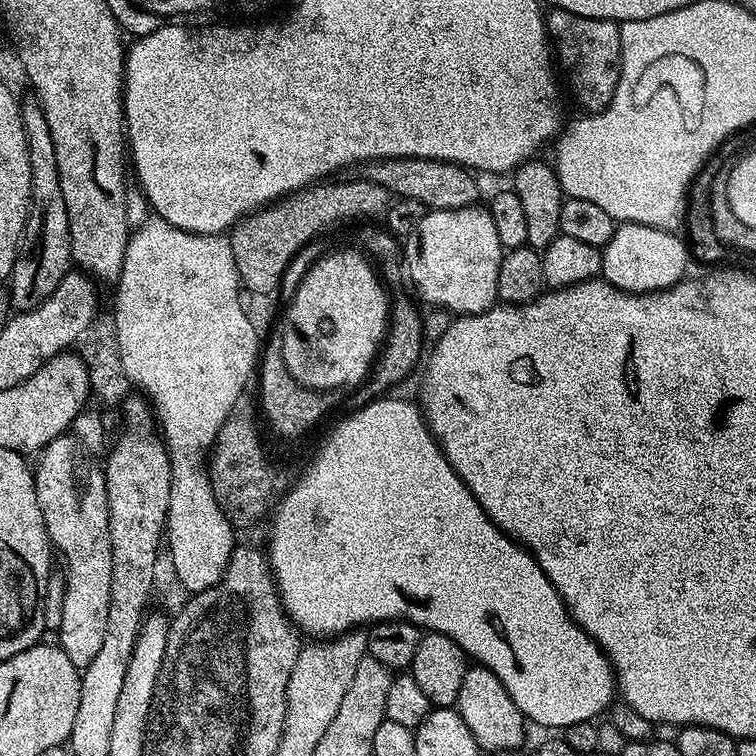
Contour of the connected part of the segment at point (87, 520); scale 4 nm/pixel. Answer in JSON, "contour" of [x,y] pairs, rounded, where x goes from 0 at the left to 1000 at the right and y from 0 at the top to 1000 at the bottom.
{"contour":[[[81,574],[52,599],[53,610],[45,614],[45,628],[50,669],[58,681],[61,701],[78,739],[81,735],[90,750],[82,758],[85,795],[78,856],[85,858],[101,884],[110,886],[124,865],[135,860],[135,844],[140,839],[148,769],[148,718],[143,705],[143,655],[136,628],[131,623],[119,626],[110,646],[101,626],[101,598],[103,589],[99,581]]]}

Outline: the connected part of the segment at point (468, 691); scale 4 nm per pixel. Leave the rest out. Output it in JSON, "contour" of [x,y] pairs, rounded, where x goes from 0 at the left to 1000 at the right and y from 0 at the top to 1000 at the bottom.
{"contour":[[[620,882],[619,890],[611,897],[611,913],[606,913],[601,935],[611,955],[622,960],[622,971],[627,971],[632,987],[642,996],[672,995],[693,979],[693,946],[685,939],[685,934],[680,934],[680,923],[669,918],[669,907],[664,907],[664,902],[647,884]]]}

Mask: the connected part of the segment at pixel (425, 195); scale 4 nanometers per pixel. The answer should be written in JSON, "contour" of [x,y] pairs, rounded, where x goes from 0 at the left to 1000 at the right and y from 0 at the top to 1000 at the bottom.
{"contour":[[[538,206],[534,210],[488,213],[481,228],[483,237],[505,246],[517,258],[548,262],[567,276],[608,276],[626,274],[634,265],[635,246],[623,226],[587,212],[558,210]]]}

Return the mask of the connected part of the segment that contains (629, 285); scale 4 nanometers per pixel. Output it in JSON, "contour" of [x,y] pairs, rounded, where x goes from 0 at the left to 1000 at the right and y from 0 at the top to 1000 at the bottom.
{"contour":[[[821,295],[794,336],[798,369],[825,386],[874,386],[911,364],[910,324],[893,306],[853,296]]]}

